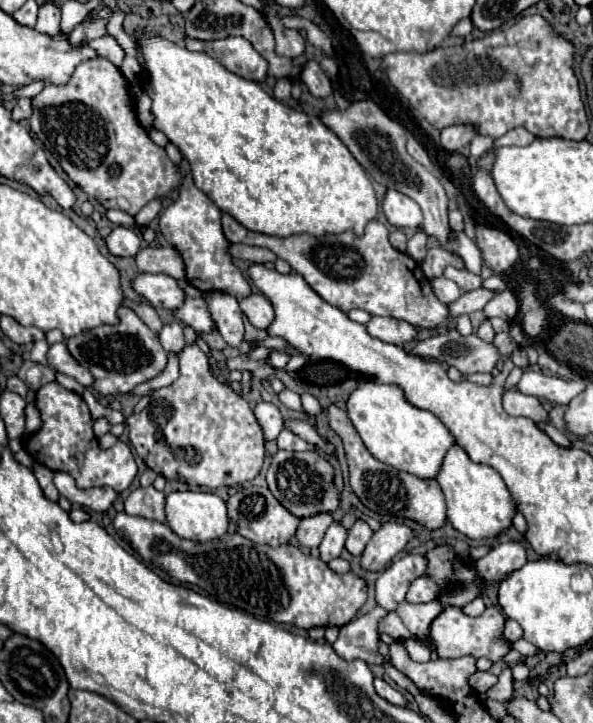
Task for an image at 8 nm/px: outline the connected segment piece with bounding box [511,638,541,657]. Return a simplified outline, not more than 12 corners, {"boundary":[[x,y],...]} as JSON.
{"boundary":[[521,638],[511,648],[528,657],[541,653],[537,647]]}

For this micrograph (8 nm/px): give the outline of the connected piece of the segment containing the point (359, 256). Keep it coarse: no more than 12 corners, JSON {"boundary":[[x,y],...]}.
{"boundary":[[223,214],[229,242],[265,246],[325,302],[419,328],[449,318],[377,220],[361,238],[277,238]]}

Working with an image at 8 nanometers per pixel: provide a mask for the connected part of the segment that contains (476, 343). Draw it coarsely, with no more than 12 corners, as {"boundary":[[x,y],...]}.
{"boundary":[[457,330],[417,342],[411,352],[465,376],[493,372],[501,352]]}

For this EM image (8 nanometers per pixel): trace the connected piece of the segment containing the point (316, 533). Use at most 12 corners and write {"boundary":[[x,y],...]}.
{"boundary":[[333,514],[303,518],[295,538],[317,548]]}

